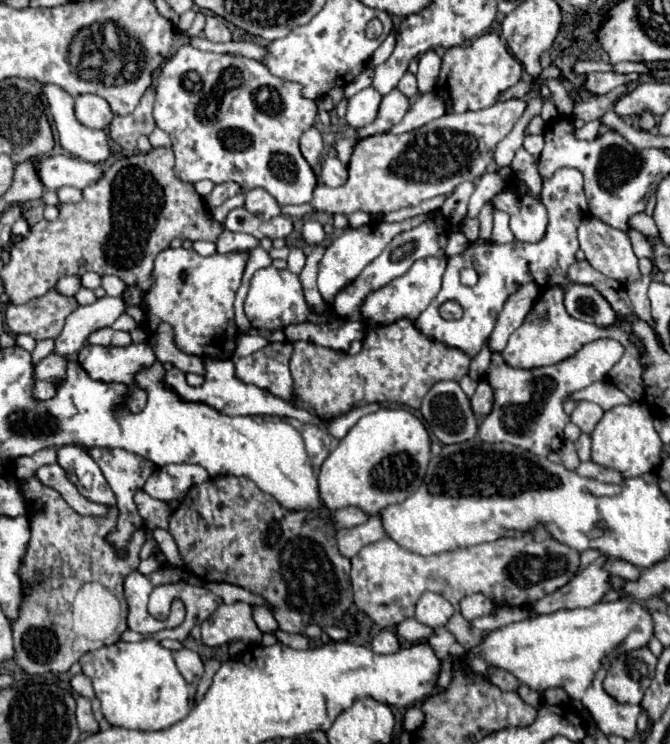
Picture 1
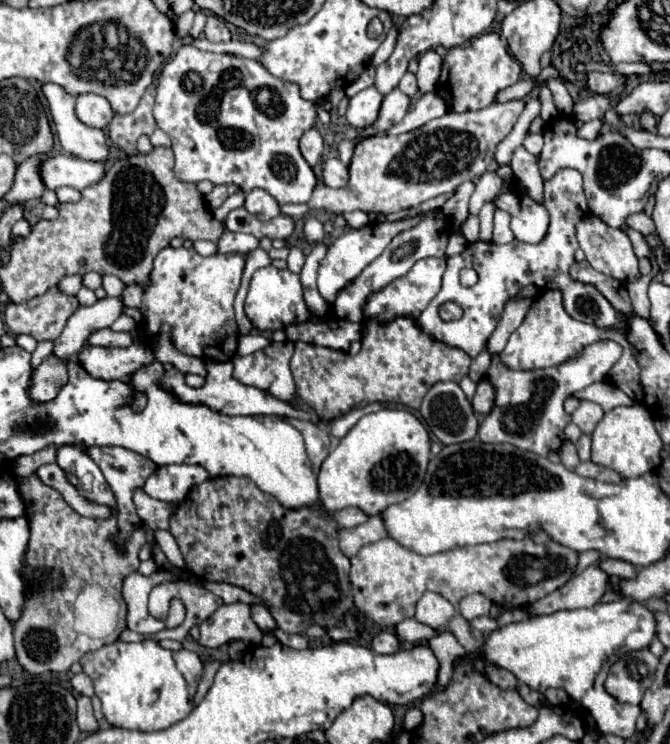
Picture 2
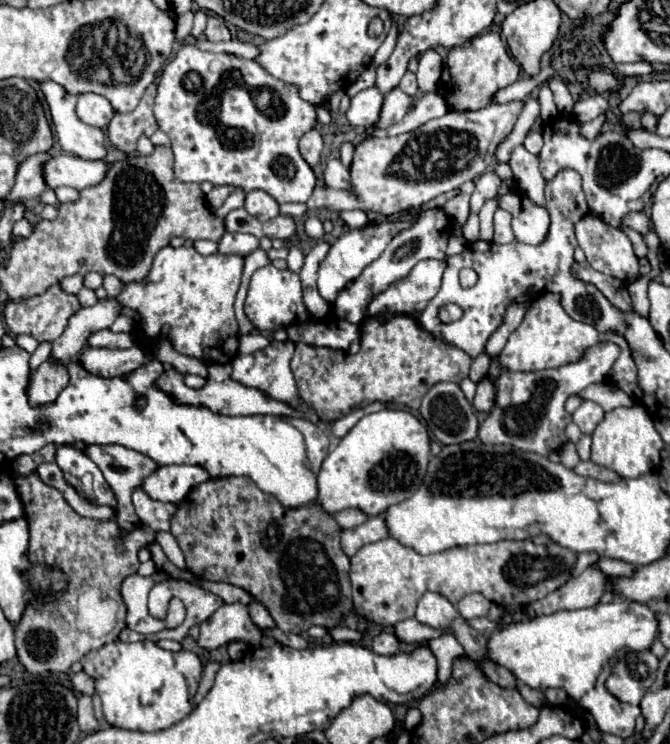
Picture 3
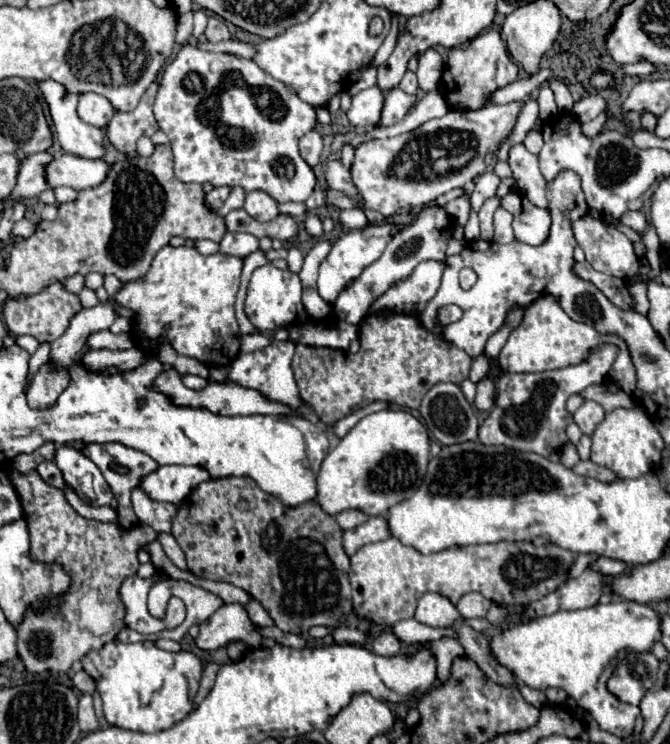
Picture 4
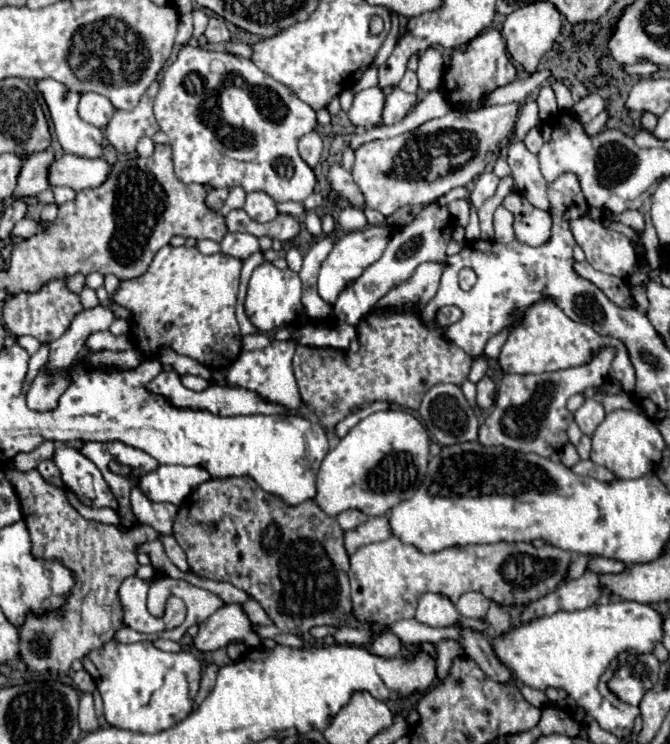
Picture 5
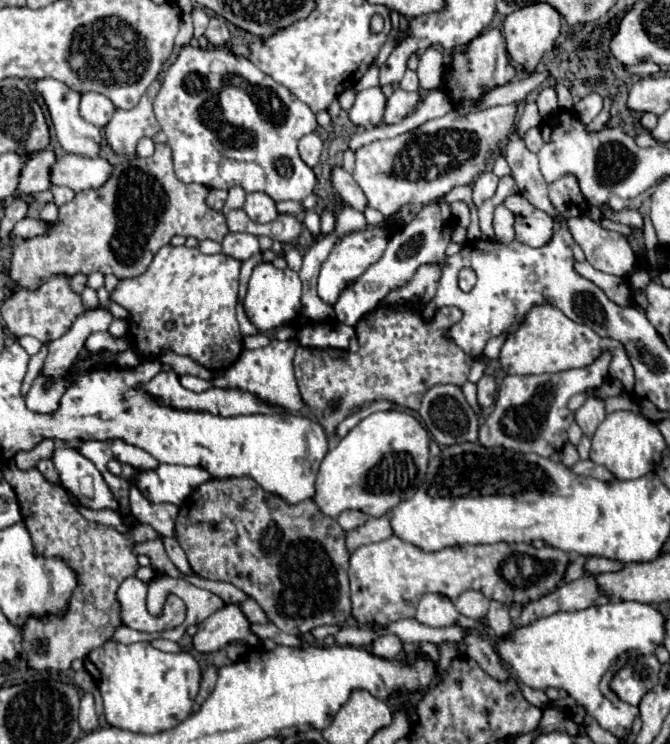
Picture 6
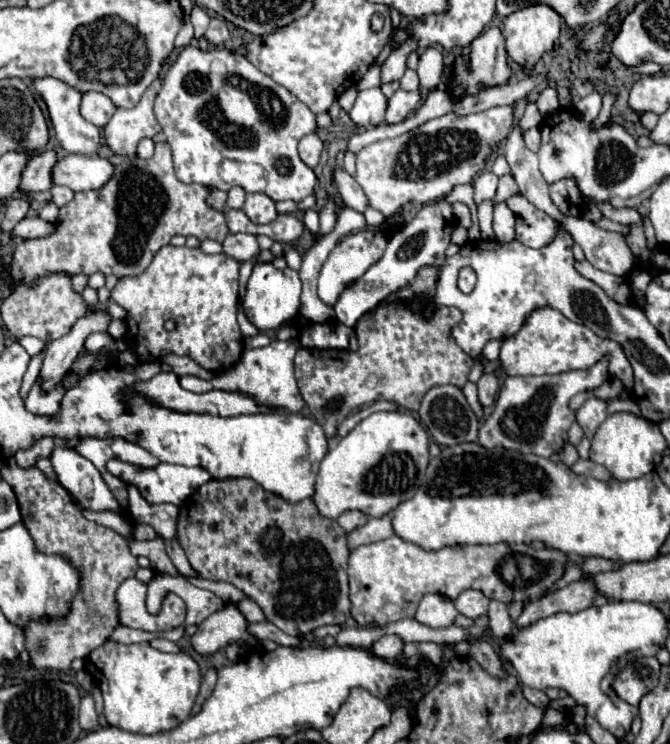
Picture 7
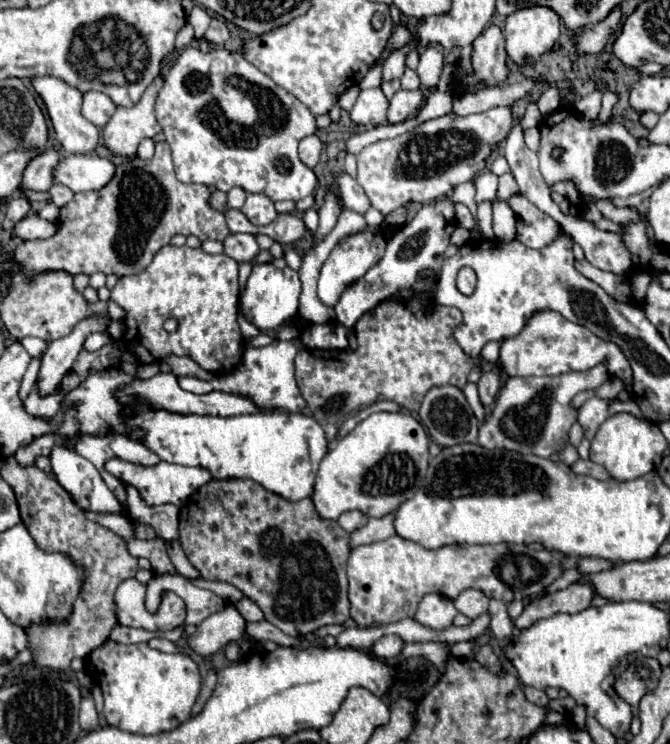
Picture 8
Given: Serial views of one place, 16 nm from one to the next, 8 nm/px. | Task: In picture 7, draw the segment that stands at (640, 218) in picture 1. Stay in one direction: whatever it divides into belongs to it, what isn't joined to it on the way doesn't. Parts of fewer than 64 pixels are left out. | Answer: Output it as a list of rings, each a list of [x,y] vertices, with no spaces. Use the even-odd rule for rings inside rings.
[[[600,202],[596,206],[604,214],[604,218],[608,218],[608,220],[614,220],[614,222],[620,222],[620,224],[640,224],[642,222],[638,210],[632,210],[632,208],[612,208],[612,204],[608,204],[608,202]]]

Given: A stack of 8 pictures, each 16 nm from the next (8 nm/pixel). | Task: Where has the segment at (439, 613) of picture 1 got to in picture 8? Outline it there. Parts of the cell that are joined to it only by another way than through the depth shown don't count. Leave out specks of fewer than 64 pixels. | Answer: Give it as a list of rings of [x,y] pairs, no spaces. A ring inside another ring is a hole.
[[[426,594],[414,614],[414,620],[426,628],[442,630],[452,626],[452,620],[456,614],[458,610],[454,608],[454,602],[448,596]]]

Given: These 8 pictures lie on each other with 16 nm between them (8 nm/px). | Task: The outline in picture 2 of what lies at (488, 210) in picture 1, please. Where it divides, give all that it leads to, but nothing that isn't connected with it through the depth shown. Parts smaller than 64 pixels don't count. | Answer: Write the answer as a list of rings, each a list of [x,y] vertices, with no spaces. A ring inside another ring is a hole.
[[[488,200],[478,214],[480,223],[479,239],[484,240],[484,242],[492,240],[494,210],[496,210],[494,200]]]

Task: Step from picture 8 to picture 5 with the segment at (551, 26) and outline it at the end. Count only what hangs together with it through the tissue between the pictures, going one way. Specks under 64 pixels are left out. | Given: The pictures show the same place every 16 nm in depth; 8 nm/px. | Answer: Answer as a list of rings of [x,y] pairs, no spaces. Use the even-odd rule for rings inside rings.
[[[534,2],[518,8],[504,20],[504,28],[502,28],[502,36],[506,38],[510,58],[522,64],[528,74],[534,74],[544,52],[548,52],[554,46],[560,34],[560,26],[562,26],[562,16],[550,2]]]

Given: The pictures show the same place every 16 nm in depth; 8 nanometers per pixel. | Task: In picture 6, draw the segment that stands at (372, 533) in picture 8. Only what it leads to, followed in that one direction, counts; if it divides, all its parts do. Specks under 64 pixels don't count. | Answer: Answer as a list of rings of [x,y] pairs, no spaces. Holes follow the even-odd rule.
[[[386,514],[386,516],[380,516],[380,518],[368,518],[368,522],[364,526],[348,532],[346,544],[348,544],[348,550],[354,552],[358,546],[386,540],[392,534],[394,532],[392,532],[392,526],[390,526],[390,516]]]

